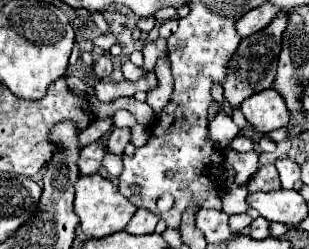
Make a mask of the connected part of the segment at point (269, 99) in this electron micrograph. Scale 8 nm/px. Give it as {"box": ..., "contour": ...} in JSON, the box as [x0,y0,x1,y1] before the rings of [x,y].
{"box":[240,88,290,134],"contour":[[[274,88],[254,94],[240,108],[242,108],[246,120],[254,126],[254,130],[264,132],[264,134],[268,134],[280,126],[286,126],[290,120],[290,112],[284,104],[284,98]]]}

